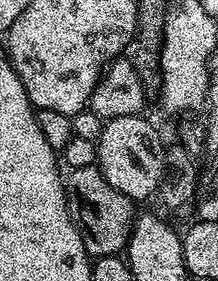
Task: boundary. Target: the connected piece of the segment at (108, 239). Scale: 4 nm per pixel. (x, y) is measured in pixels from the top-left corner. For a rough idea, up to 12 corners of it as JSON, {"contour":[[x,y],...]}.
{"contour":[[99,167],[66,176],[89,257],[127,249],[137,205]]}

